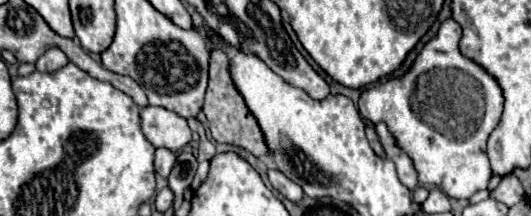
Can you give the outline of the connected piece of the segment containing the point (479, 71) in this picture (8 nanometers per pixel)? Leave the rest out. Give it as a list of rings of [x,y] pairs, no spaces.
[[[454,19],[442,21],[436,37],[424,43],[422,51],[418,53],[412,67],[404,75],[392,77],[370,89],[364,89],[358,99],[358,109],[362,117],[370,119],[372,123],[384,121],[388,125],[400,149],[404,149],[404,153],[412,159],[418,171],[420,185],[438,187],[450,199],[470,199],[476,191],[488,187],[492,169],[486,155],[486,139],[498,125],[504,105],[502,89],[496,83],[496,79],[458,51],[460,37],[462,29]]]

